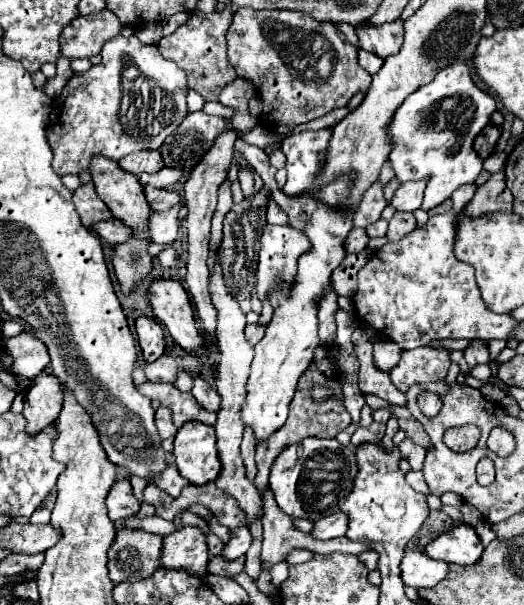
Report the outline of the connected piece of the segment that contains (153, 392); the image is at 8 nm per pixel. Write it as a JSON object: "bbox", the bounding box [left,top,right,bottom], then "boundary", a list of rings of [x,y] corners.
{"bbox":[136,381,216,427],"boundary":[[[146,381],[136,385],[136,389],[148,399],[158,399],[164,407],[168,407],[172,411],[172,421],[176,427],[180,427],[186,421],[202,421],[208,425],[214,425],[216,421],[216,413],[208,413],[204,407],[200,407],[192,393],[180,393],[170,383]]]}

